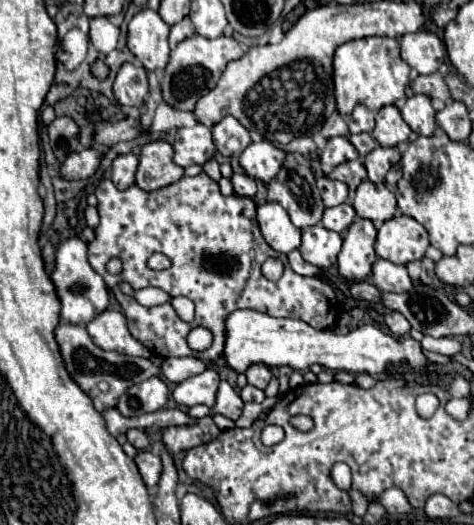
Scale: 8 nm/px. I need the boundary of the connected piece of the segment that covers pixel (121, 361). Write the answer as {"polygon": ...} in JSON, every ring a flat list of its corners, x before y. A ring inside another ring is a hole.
{"polygon":[[60,323,56,327,56,341,60,347,60,355,64,359,64,367,70,373,70,377,74,379,74,383,92,399,96,411,104,411,108,407,116,407,120,395,146,379,146,375,158,375,160,367,154,365,150,359,144,357,128,357,128,355,120,355,120,353,112,353,112,351,104,351,98,345,92,343,88,331,84,325,70,325,70,323],[100,383,106,383,108,389,100,391]]}

